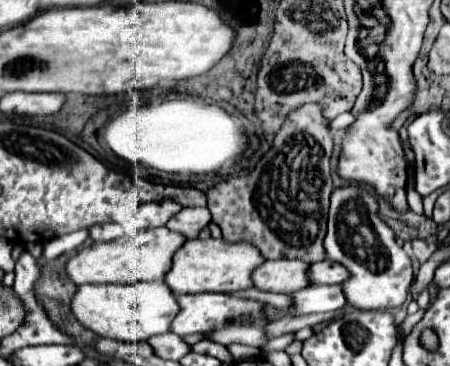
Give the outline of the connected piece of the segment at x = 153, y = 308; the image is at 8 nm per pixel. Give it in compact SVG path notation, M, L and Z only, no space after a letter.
M164 281L148 283L104 283L104 285L78 285L76 297L72 301L74 317L92 329L100 337L110 337L116 341L146 341L152 335L168 333L176 313L180 313L180 303L176 295L168 289Z

